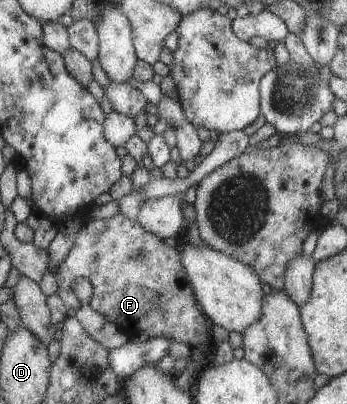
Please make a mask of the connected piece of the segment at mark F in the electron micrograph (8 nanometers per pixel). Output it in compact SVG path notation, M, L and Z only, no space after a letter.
M120 212L104 219L87 218L81 223L77 231L74 247L70 250L65 262L58 266L59 296L65 301L68 308L77 310L81 305L75 297L73 282L75 278L87 278L93 288L89 306L101 313L107 320L114 322L118 329L127 336L136 335L143 331L148 338L164 336L171 342L183 342L189 347L207 342L207 326L201 310L197 310L193 288L183 268L180 254L175 248L165 246L163 238L147 232L136 219L123 216Z

